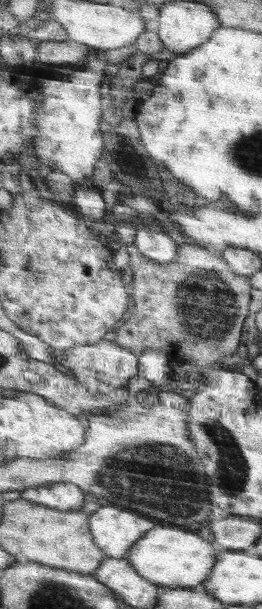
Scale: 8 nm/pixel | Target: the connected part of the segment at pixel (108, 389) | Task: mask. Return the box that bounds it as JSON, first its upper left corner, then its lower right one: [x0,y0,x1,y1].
[64,340,140,397]

